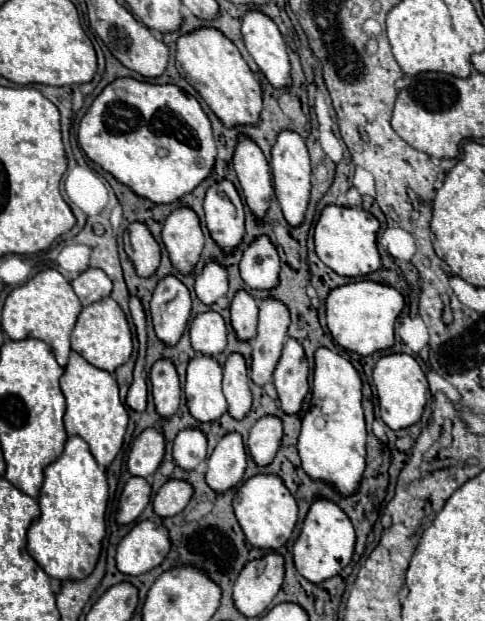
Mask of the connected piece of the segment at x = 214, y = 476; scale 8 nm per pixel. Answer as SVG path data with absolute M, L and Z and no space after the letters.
M229 432L225 434L219 444L215 446L211 458L207 460L207 484L217 490L225 492L231 486L239 484L245 472L245 444L239 432Z

